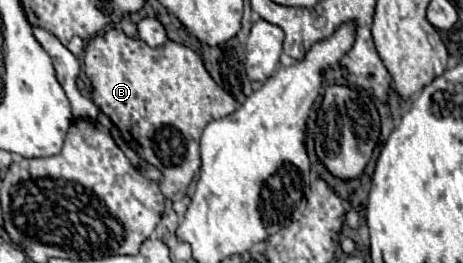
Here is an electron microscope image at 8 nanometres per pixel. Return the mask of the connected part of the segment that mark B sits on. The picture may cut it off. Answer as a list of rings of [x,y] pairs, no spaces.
[[[111,28],[103,36],[95,36],[85,48],[83,64],[85,64],[87,78],[95,88],[91,100],[97,104],[101,112],[105,112],[113,120],[123,140],[139,154],[139,158],[165,172],[163,182],[159,182],[163,196],[173,202],[181,200],[187,194],[187,186],[191,184],[193,176],[201,168],[199,138],[203,128],[211,120],[219,120],[225,118],[227,114],[233,114],[237,108],[235,98],[227,94],[207,74],[201,56],[195,54],[191,48],[177,42],[167,42],[159,48],[151,48],[143,40],[125,36],[121,28]]]

